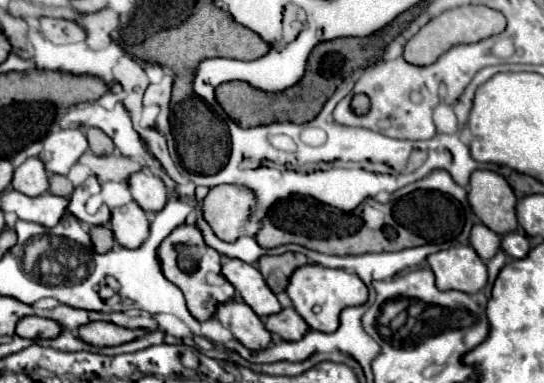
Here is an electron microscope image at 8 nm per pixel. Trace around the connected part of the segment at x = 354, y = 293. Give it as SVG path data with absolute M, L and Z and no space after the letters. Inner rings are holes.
M305 264L297 268L289 280L287 296L293 302L293 308L299 312L299 316L309 324L309 328L319 332L335 332L339 328L339 314L343 308L359 306L367 302L367 286L361 282L361 278L349 270L331 270L319 264ZM319 304L321 312L313 314L313 306Z

